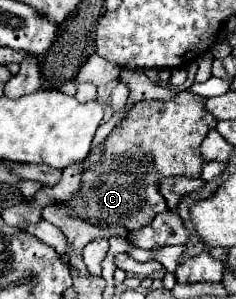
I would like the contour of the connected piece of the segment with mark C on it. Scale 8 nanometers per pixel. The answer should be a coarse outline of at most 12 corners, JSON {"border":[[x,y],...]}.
{"border":[[205,97],[135,103],[63,201],[137,231],[165,177],[201,177]]}

